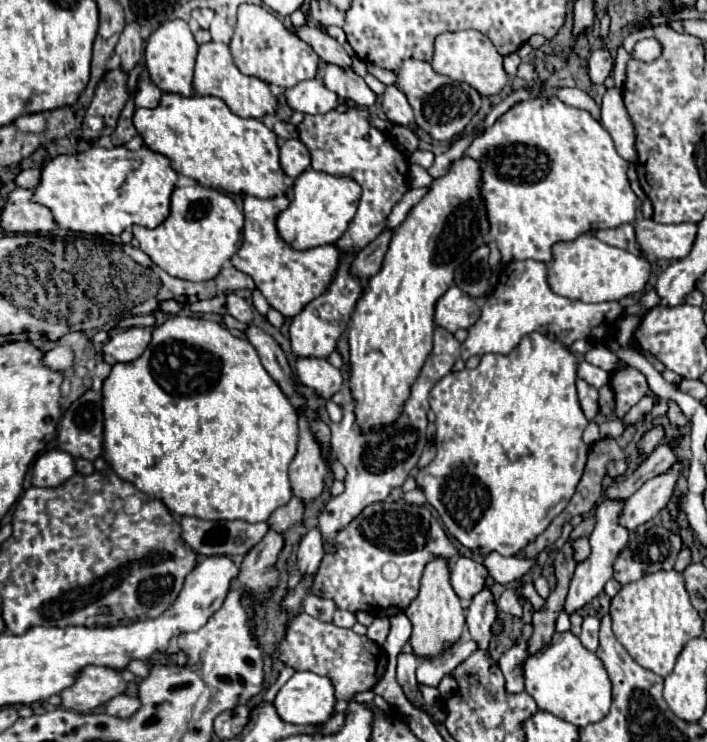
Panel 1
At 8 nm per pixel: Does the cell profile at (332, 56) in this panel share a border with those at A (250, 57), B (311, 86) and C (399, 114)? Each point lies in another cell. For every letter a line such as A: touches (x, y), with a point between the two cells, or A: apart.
A: touches (302, 40)
B: apart
C: apart

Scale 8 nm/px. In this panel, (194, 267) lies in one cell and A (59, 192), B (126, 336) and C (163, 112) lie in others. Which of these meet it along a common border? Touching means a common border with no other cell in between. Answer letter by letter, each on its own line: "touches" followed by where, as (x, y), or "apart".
A: touches (161, 221)
B: apart
C: touches (213, 187)

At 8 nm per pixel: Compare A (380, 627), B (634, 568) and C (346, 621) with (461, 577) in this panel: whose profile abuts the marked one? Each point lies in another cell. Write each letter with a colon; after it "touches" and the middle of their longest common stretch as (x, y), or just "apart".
A: apart
B: apart
C: apart

